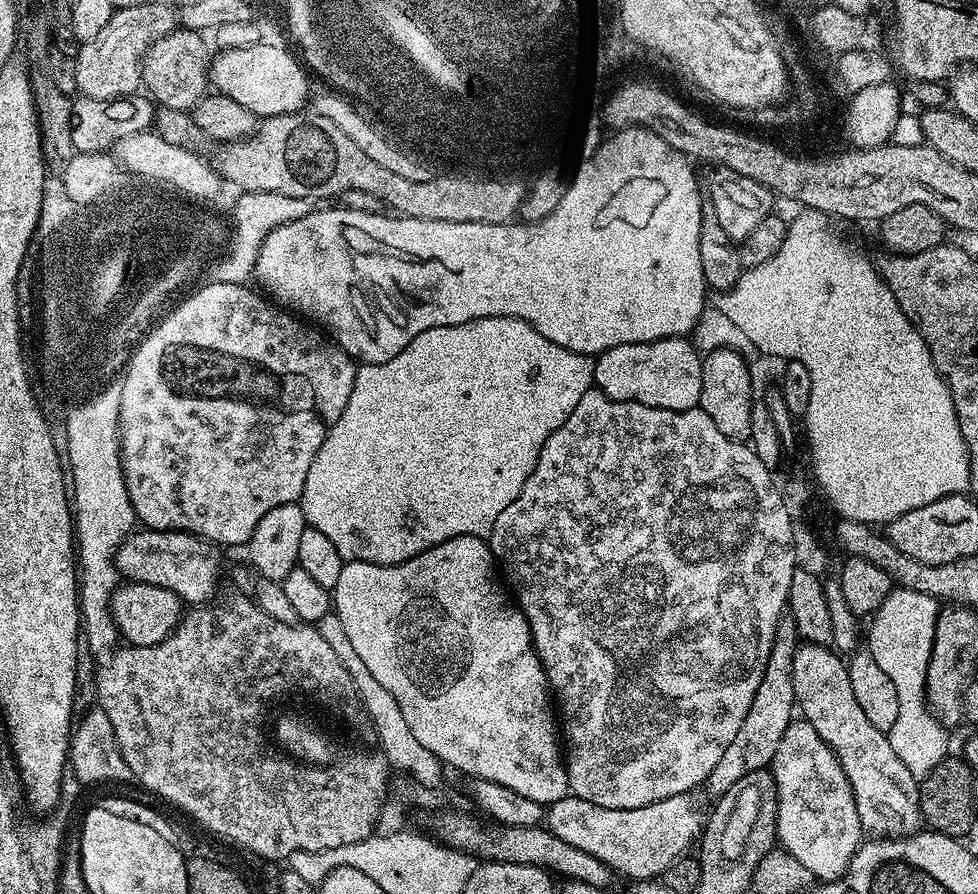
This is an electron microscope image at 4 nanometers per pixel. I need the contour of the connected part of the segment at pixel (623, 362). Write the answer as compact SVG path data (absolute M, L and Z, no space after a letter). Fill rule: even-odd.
M672 337L641 344L614 346L595 357L590 376L595 387L611 400L633 400L662 410L690 410L697 407L702 394L701 353L688 338Z

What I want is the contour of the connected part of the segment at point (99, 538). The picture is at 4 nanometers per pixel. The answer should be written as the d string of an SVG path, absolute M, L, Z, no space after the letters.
M107 396L88 404L88 408L80 408L80 412L72 415L72 469L70 469L70 500L74 505L74 544L78 549L78 556L84 559L82 564L83 583L78 588L78 599L81 610L81 633L83 643L86 642L89 652L104 664L110 660L117 649L116 642L120 640L116 619L112 616L110 607L110 593L113 591L111 580L118 576L117 569L111 563L115 561L116 552L125 538L132 535L138 521L136 511L130 500L126 478L124 477L124 461L120 440L122 429L120 426L120 411L116 409L116 399Z

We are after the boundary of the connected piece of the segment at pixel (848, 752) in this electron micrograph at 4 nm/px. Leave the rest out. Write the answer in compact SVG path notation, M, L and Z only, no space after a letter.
M809 642L801 643L793 654L793 694L799 715L808 720L810 726L814 726L814 730L818 730L818 734L838 758L852 787L861 829L867 835L869 832L872 835L869 837L872 838L909 838L921 831L918 780L910 774L906 762L902 762L902 759L898 758L898 754L894 752L888 740L888 733L878 730L866 718L865 711L854 696L847 663L831 647Z

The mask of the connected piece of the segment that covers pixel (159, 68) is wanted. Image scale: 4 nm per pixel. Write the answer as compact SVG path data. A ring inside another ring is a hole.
M177 30L166 38L160 56L145 55L142 65L142 84L147 95L161 109L169 112L191 113L210 92L210 52L199 31Z

